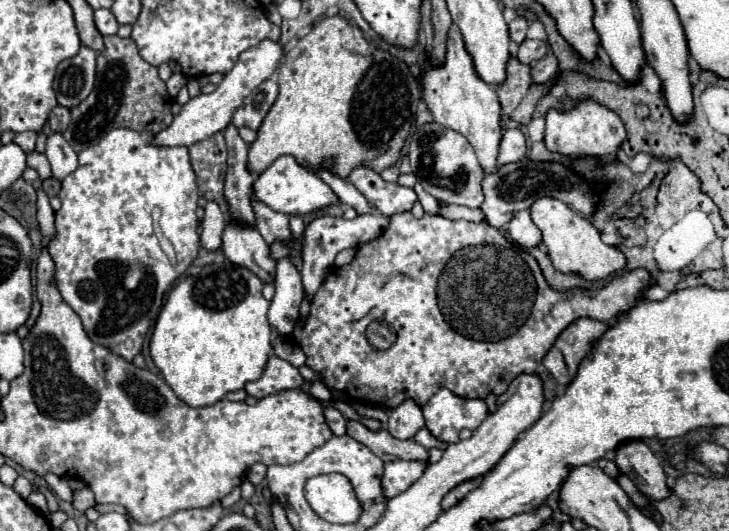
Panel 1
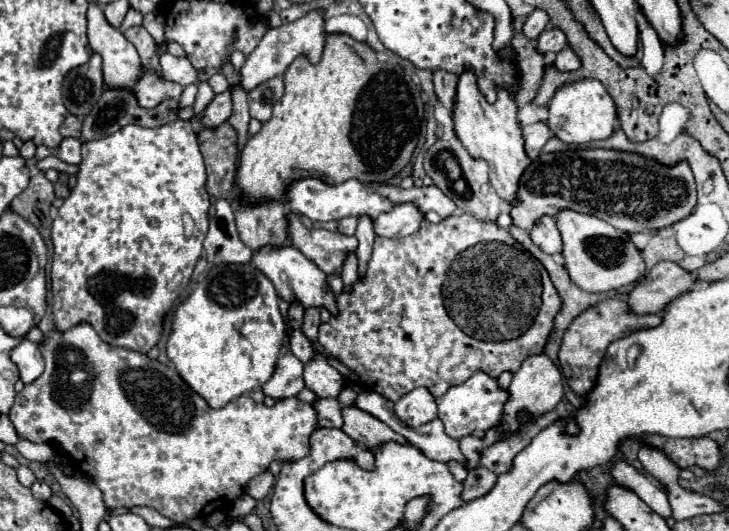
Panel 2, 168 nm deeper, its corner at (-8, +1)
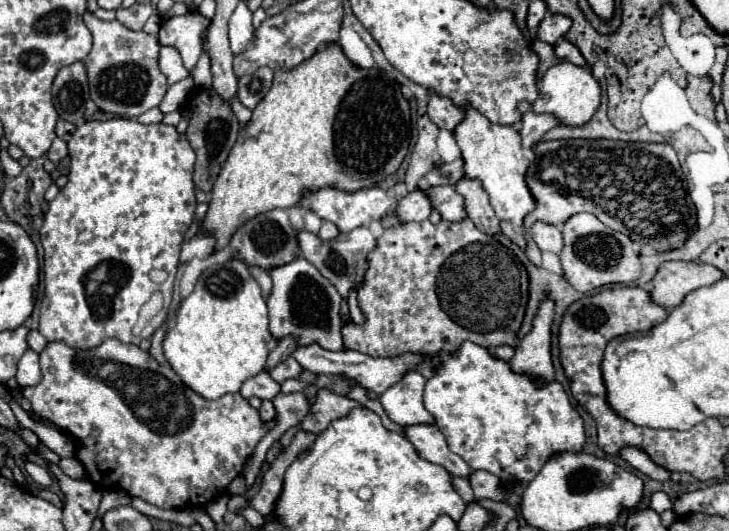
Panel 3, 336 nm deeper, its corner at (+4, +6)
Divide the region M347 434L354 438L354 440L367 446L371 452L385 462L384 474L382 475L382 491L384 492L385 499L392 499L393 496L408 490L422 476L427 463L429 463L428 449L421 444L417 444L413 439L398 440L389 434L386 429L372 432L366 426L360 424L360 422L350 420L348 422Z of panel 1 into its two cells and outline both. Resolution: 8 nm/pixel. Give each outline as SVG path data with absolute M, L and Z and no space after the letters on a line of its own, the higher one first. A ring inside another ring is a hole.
M350 420L347 434L354 440L367 446L371 452L385 463L398 459L429 463L428 449L421 444L417 444L413 439L398 440L389 434L386 429L372 432L360 422Z
M394 460L384 465L382 475L382 491L385 499L392 499L393 496L408 490L424 473L427 463L414 460Z

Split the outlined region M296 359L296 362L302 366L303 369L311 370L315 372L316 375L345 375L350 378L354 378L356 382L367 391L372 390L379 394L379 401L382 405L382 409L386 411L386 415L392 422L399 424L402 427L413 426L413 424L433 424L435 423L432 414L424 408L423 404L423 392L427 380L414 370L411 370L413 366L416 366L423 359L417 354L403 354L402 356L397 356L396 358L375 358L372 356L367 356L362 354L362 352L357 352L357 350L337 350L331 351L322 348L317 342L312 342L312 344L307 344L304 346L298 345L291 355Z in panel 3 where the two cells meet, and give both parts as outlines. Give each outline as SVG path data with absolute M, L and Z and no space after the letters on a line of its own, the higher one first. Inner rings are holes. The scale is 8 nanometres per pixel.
M317 342L304 346L298 345L291 355L303 369L311 370L316 375L345 375L354 378L356 382L367 391L372 390L376 394L382 394L389 386L396 384L405 375L405 372L412 369L423 359L417 354L403 354L396 358L375 358L357 352L357 350L337 350L331 351L322 348Z
M409 369L400 381L379 394L379 401L388 418L402 427L435 423L422 401L426 384L422 374Z

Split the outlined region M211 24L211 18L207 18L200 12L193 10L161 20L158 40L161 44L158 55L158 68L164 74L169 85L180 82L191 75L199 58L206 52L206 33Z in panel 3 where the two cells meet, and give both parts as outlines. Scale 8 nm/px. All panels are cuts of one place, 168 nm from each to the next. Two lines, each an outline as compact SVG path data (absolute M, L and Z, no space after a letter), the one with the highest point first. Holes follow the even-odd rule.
M193 10L161 20L158 40L161 45L178 49L184 67L193 70L199 58L206 52L206 33L211 24L200 12Z
M170 45L160 46L158 68L166 76L169 85L176 84L176 82L191 75L191 71L184 67L178 49Z

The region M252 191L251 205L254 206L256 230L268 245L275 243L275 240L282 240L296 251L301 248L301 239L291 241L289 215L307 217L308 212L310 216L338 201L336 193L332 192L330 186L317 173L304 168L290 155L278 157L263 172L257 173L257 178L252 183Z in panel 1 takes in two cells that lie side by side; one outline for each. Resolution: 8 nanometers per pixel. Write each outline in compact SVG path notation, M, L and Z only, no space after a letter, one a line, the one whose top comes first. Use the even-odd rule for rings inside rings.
M282 155L274 160L263 172L257 173L257 178L252 183L252 196L260 200L276 212L288 215L307 217L321 208L327 208L337 203L338 197L332 192L330 186L326 185L317 173L304 168L293 156Z
M253 196L251 205L254 206L255 211L254 226L268 245L275 243L275 240L282 240L285 244L295 248L296 251L301 248L301 239L291 241L288 214L272 210Z

